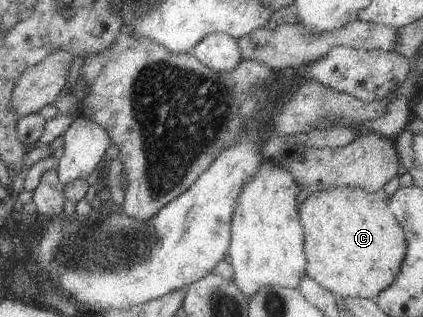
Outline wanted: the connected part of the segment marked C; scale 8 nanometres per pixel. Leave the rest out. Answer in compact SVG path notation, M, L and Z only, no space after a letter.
M356 186L319 189L297 204L303 227L305 275L341 299L346 296L375 297L394 279L400 269L406 240L390 213L384 190L366 193Z

